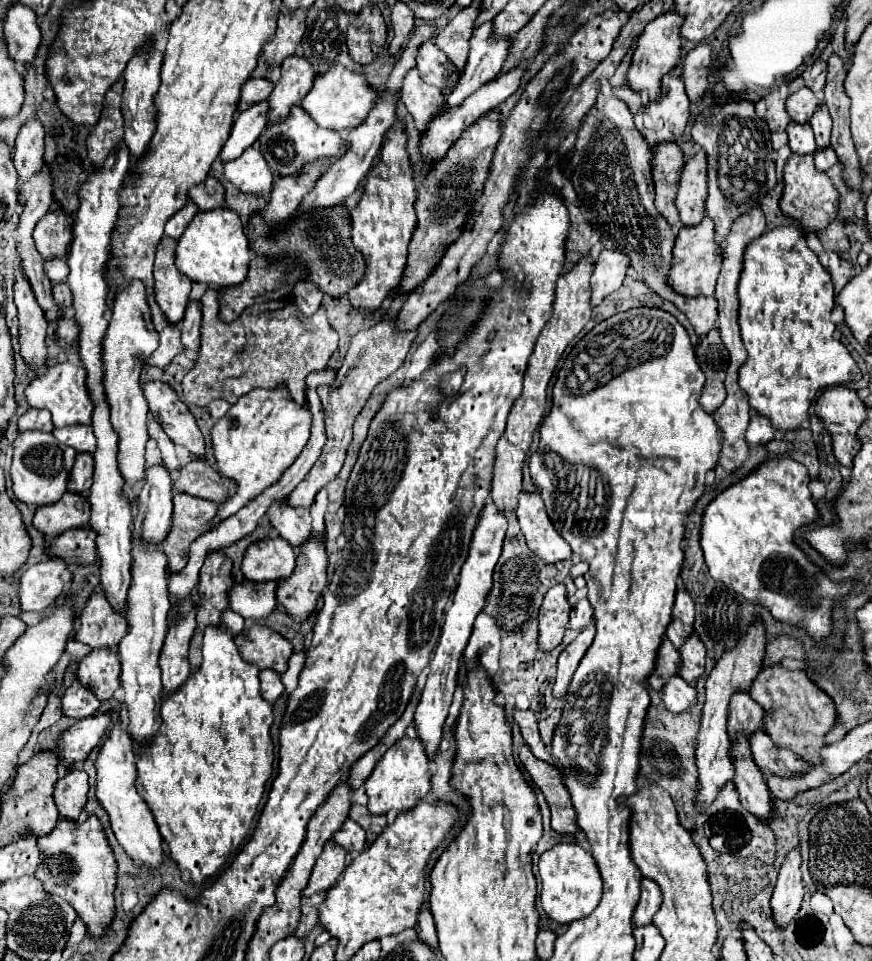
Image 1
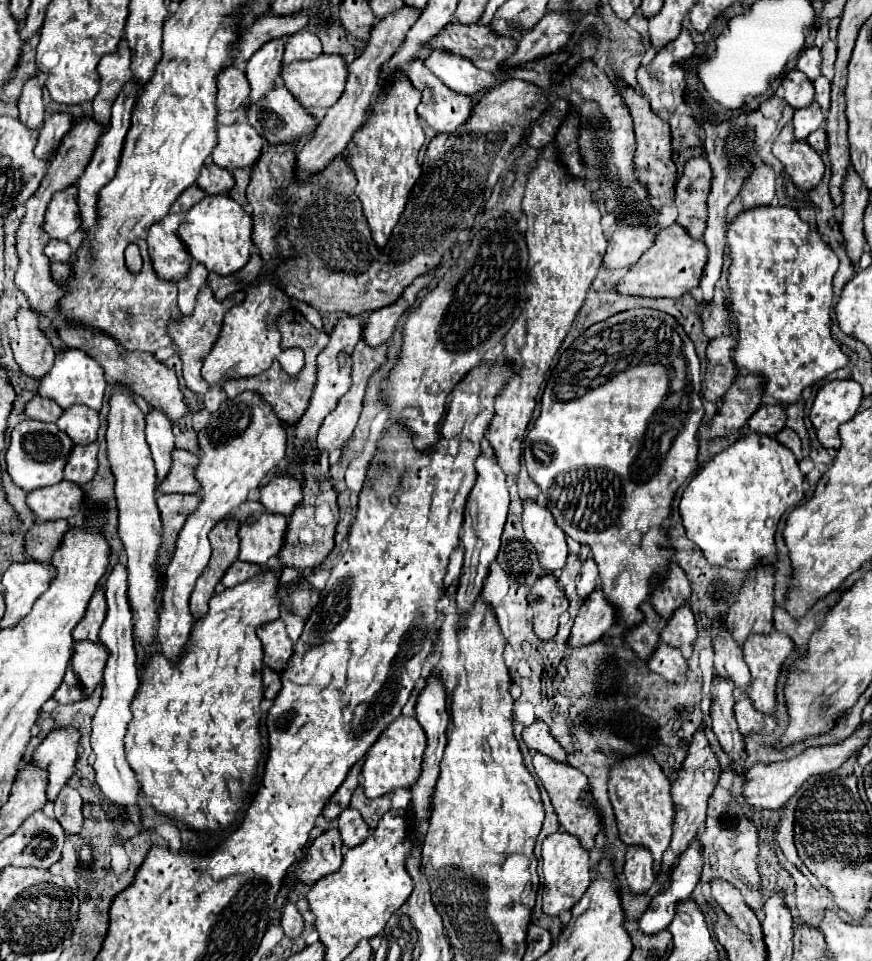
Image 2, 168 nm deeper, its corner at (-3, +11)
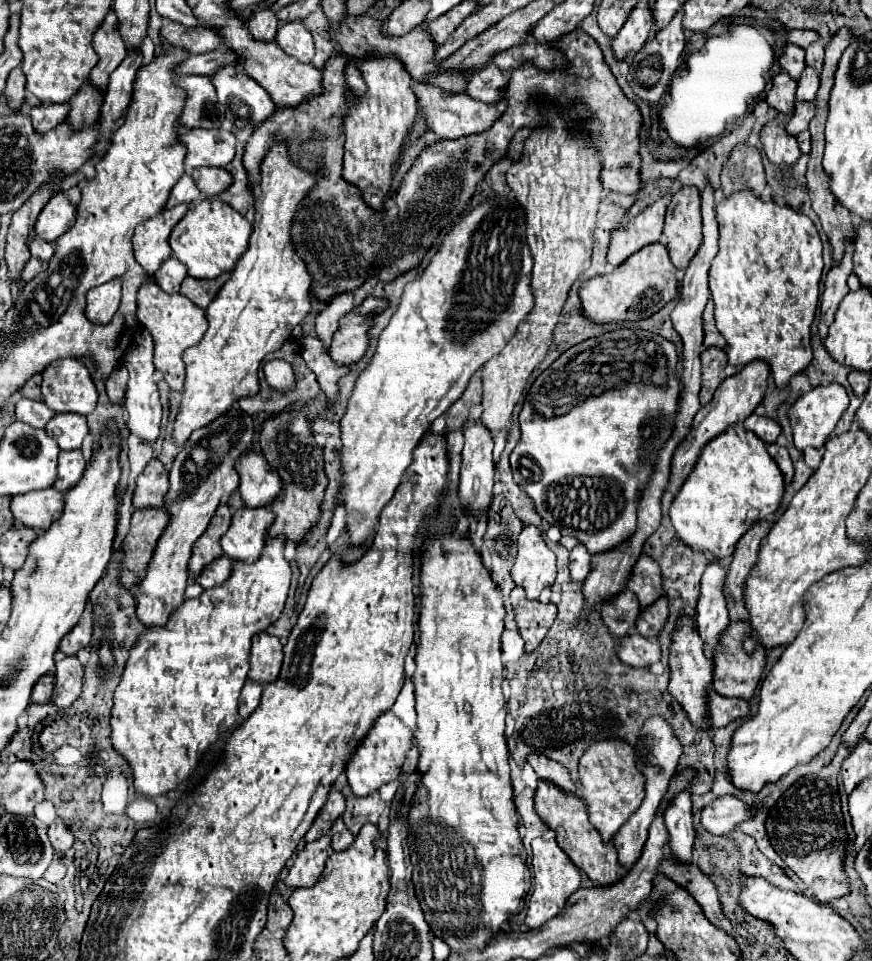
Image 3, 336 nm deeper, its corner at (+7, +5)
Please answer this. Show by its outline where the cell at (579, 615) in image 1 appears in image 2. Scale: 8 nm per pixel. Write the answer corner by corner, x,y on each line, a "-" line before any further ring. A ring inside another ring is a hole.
588,558
584,564
582,564
582,570
580,570
580,576
578,576
578,594
582,600
586,600
594,588
598,586
598,568
596,568
596,562
592,558

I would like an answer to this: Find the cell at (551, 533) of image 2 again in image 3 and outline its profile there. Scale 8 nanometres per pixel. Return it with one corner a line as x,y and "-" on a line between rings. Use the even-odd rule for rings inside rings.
524,526
518,536
518,556
510,570
516,586
526,590
526,598
536,600
540,592
556,580
554,552
544,544
542,532
536,526

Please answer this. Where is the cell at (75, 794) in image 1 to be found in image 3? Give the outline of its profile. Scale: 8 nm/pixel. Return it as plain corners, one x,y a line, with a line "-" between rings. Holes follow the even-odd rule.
56,818
56,822
48,826
48,834
50,834
50,844
54,846
56,852
66,852
74,844
74,834
70,832
70,828
66,828
66,824
60,818

